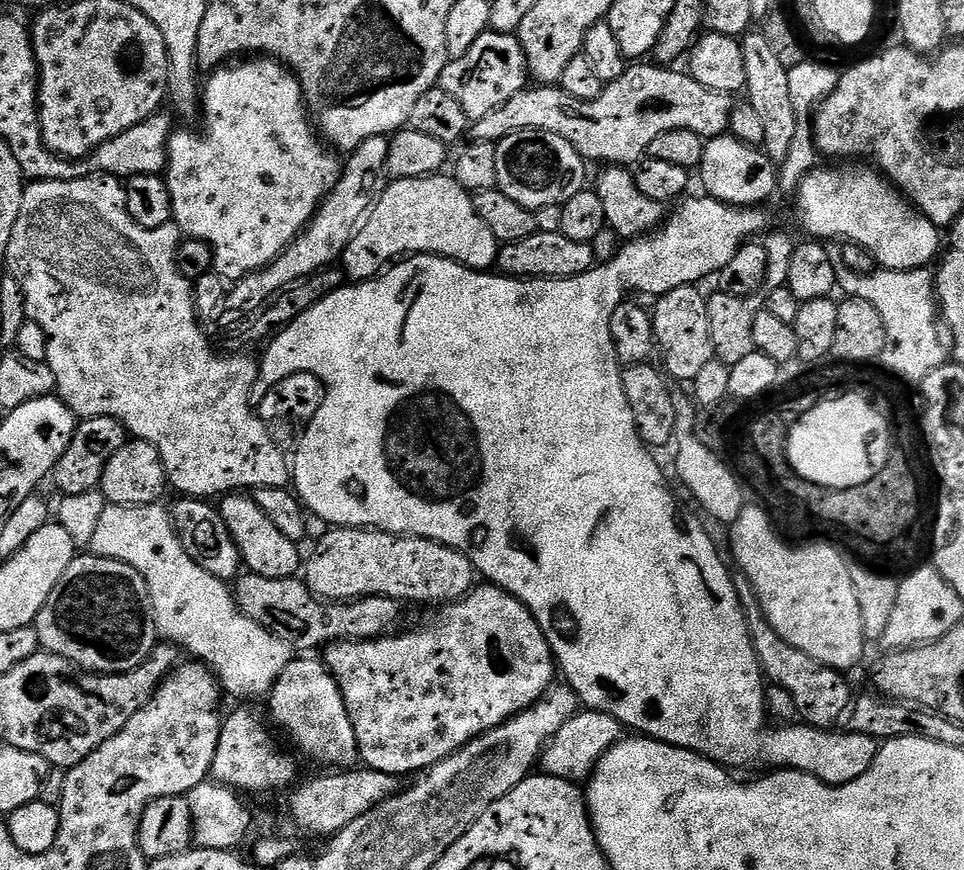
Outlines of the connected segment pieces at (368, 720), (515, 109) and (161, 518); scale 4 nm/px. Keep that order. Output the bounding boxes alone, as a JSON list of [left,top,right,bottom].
[[322,583,558,778],[470,62,734,166],[90,503,294,702]]

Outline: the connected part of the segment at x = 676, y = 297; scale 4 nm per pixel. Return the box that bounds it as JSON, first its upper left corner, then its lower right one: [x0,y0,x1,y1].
[651,284,714,381]

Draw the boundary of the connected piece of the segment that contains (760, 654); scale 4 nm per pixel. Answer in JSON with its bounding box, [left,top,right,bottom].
[735,574,854,729]

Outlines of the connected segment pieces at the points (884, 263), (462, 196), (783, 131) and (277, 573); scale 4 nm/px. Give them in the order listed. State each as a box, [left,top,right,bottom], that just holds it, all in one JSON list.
[[794,162,941,272],[342,175,502,281],[742,30,800,166],[218,494,302,578]]

